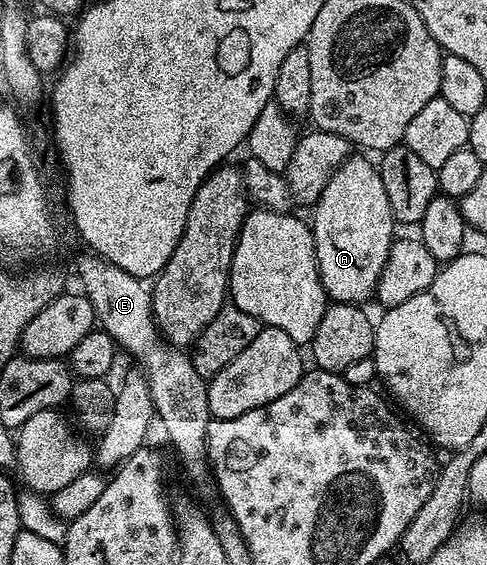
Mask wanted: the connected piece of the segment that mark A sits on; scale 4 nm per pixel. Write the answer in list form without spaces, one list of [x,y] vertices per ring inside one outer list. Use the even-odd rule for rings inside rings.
[[[348,156],[343,163],[333,172],[333,176],[329,180],[329,184],[325,184],[325,192],[321,192],[318,202],[314,203],[315,222],[313,221],[313,233],[315,235],[315,259],[319,265],[319,274],[321,276],[321,284],[325,288],[328,299],[331,302],[354,302],[356,304],[366,303],[366,298],[370,299],[374,295],[377,288],[377,280],[381,276],[381,272],[385,268],[385,260],[391,251],[392,242],[396,241],[397,223],[393,212],[389,208],[389,196],[385,196],[385,184],[381,184],[381,176],[379,175],[379,167],[373,161],[367,158],[355,158],[356,156]]]

